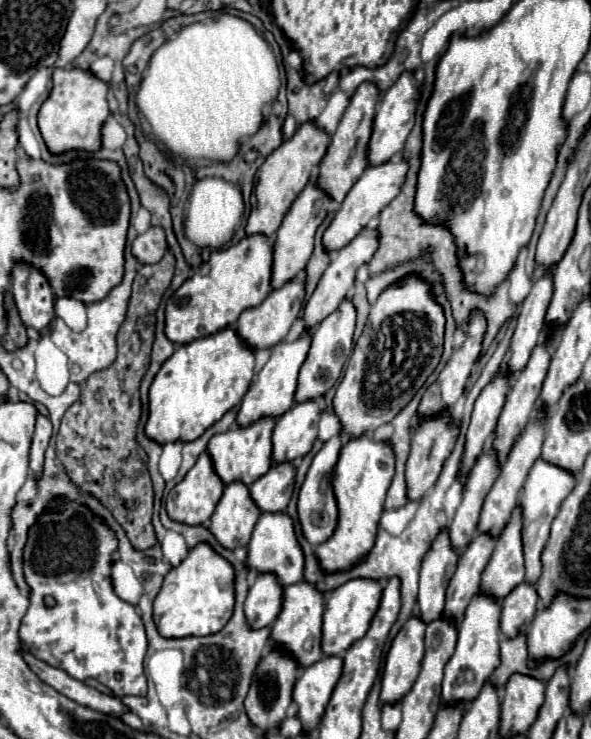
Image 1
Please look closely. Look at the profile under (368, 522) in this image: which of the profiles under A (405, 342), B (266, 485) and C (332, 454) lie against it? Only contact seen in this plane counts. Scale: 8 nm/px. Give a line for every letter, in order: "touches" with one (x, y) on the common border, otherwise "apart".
A: touches (357, 436)
B: apart
C: touches (334, 497)

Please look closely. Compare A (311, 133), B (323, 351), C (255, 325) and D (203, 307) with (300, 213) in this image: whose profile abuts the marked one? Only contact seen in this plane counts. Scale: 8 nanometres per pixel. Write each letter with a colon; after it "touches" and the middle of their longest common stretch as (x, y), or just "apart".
A: touches (290, 207)
B: apart
C: touches (285, 283)
D: touches (271, 264)

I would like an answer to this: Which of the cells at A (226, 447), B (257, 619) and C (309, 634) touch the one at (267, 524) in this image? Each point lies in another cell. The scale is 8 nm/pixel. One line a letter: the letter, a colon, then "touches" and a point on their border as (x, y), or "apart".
A: apart
B: touches (274, 576)
C: touches (293, 584)

